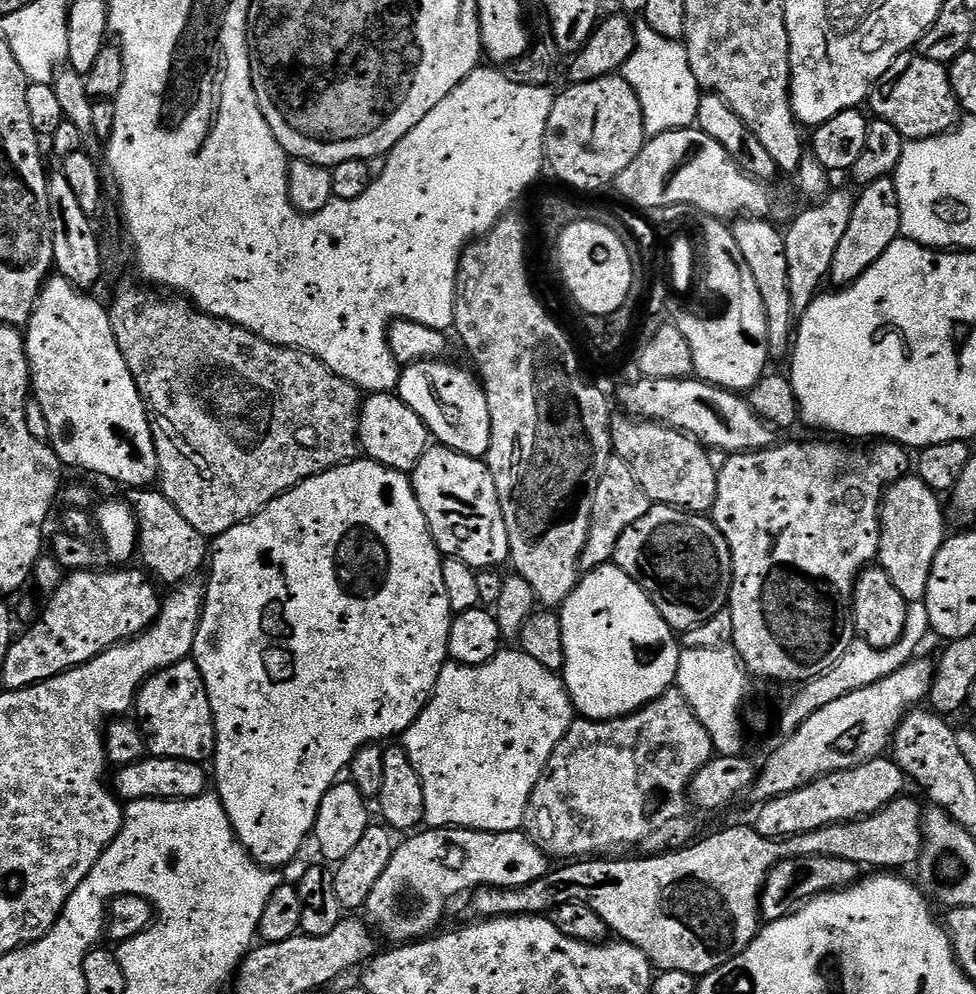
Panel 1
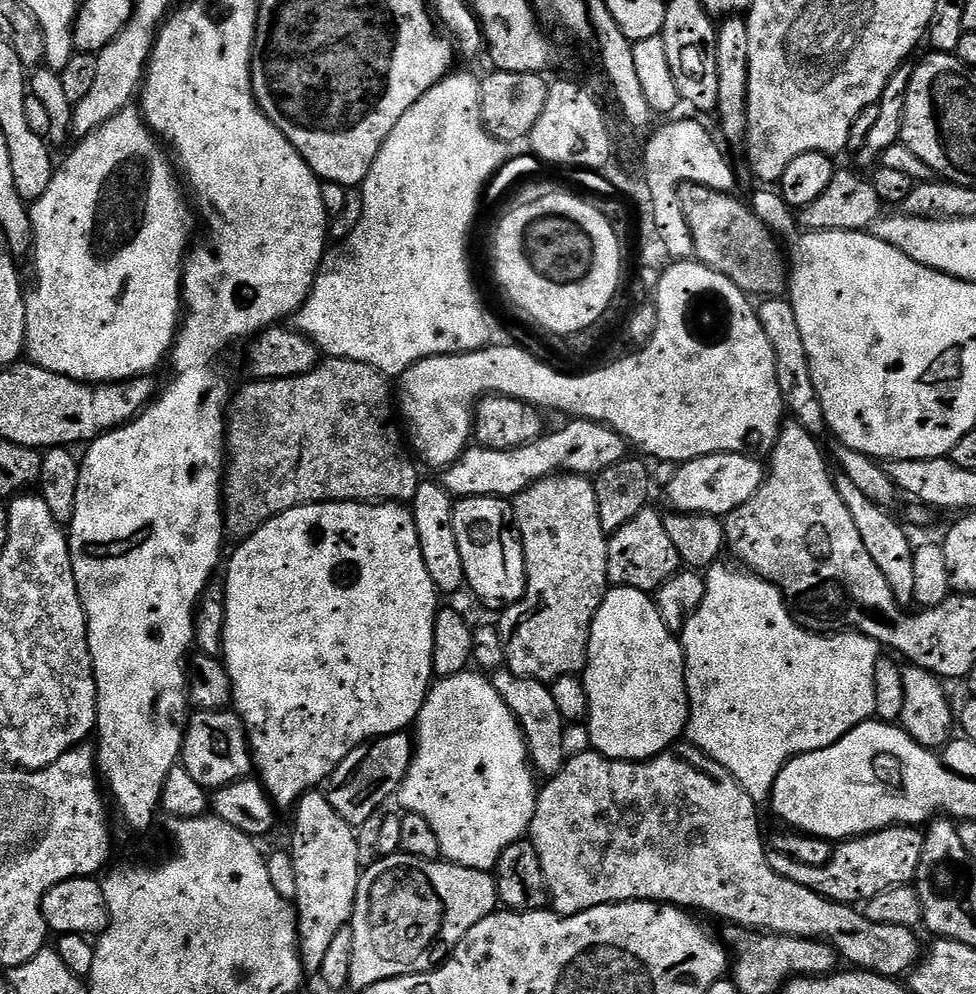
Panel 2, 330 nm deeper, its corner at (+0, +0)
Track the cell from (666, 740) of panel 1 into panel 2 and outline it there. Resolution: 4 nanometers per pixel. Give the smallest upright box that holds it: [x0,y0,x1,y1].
[530,750,922,977]

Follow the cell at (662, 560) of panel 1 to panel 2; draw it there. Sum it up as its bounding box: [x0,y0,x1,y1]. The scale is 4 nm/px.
[608,506,681,594]

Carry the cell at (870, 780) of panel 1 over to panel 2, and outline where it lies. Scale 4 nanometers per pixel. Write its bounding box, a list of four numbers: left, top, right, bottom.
[768,826,924,906]

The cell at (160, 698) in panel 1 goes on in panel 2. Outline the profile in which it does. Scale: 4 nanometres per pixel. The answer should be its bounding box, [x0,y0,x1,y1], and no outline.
[179,711,254,790]

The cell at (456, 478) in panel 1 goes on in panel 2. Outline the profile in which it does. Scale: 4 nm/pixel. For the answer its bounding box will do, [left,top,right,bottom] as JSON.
[452,496,526,610]

